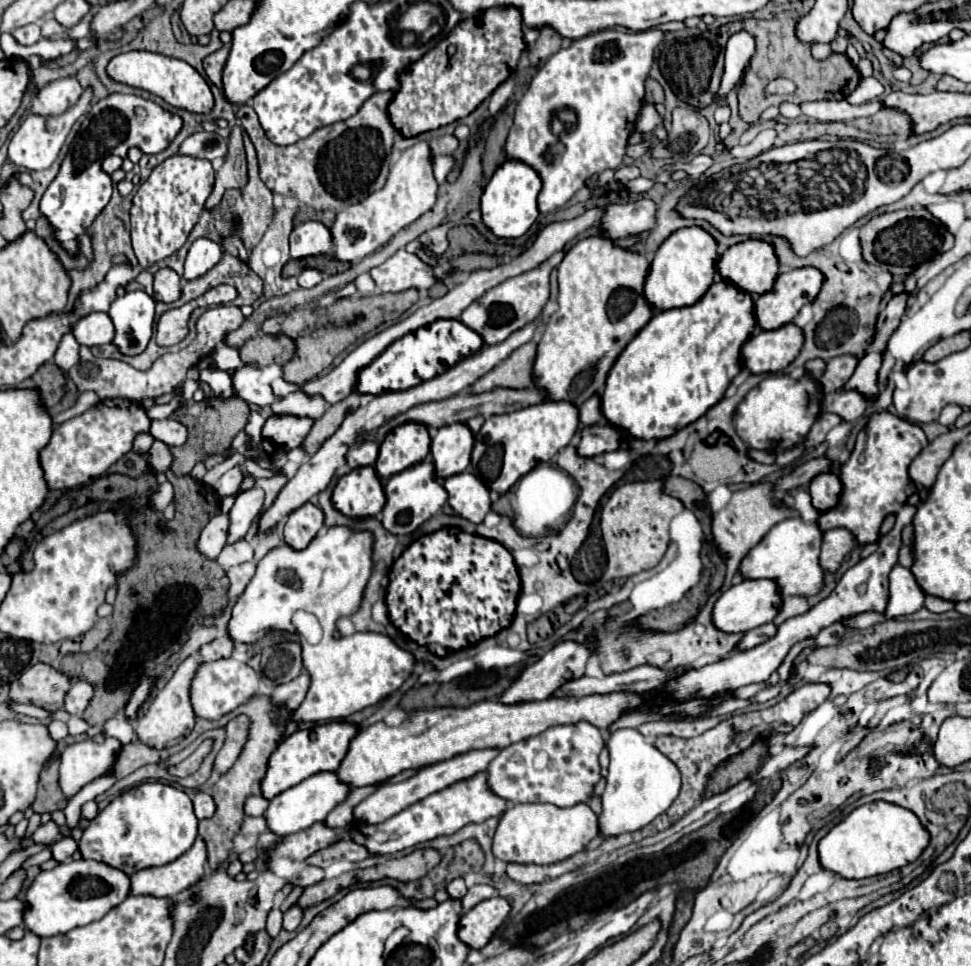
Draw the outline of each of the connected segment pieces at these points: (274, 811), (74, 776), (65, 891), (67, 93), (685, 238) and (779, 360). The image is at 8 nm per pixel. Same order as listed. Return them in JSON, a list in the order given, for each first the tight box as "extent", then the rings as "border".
[{"extent":[266,772,352,836],"border":[[[318,772],[300,782],[298,786],[292,786],[290,790],[284,790],[276,798],[270,800],[270,808],[266,810],[268,828],[280,836],[288,836],[294,832],[300,832],[304,828],[310,828],[314,822],[320,822],[326,818],[330,810],[334,810],[338,804],[342,804],[348,794],[352,792],[352,786],[342,782],[336,772]]]},{"extent":[60,738,122,798],"border":[[[106,738],[102,744],[82,740],[68,746],[60,756],[60,788],[64,796],[72,798],[94,778],[112,772],[120,748],[122,744],[116,738]]]},{"extent":[24,860,130,938],"border":[[[70,860],[54,870],[40,872],[24,892],[24,900],[30,904],[30,910],[26,910],[24,916],[24,926],[42,938],[64,934],[72,928],[100,920],[108,910],[124,902],[128,894],[130,878],[122,874],[122,870],[114,870],[112,866],[94,860]]]},{"extent":[30,76,82,116],"border":[[[74,76],[60,78],[38,90],[38,94],[32,100],[30,112],[38,116],[58,116],[70,106],[74,106],[80,96],[82,88]]]},{"extent":[644,226,718,310],"border":[[[700,226],[680,228],[676,230],[658,250],[650,264],[650,274],[646,278],[644,294],[648,302],[658,310],[682,308],[696,304],[706,290],[712,286],[716,276],[716,260],[718,260],[718,242]]]},{"extent":[742,322,804,374],"border":[[[790,322],[782,328],[762,330],[748,338],[742,348],[742,358],[754,374],[780,372],[800,354],[802,344],[804,332]]]}]

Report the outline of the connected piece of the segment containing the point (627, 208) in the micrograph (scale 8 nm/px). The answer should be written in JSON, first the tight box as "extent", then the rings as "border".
{"extent":[602,200,656,240],"border":[[[638,200],[630,204],[610,204],[606,206],[606,222],[602,222],[602,228],[606,230],[606,238],[610,240],[620,240],[632,234],[642,234],[650,232],[656,226],[656,204],[652,200]]]}

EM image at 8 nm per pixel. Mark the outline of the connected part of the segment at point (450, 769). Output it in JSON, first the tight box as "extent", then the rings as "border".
{"extent":[354,750,498,824],"border":[[[470,750],[466,754],[458,754],[450,760],[444,760],[444,762],[438,762],[438,764],[432,764],[432,766],[426,766],[422,768],[414,778],[408,778],[404,782],[398,782],[398,784],[384,784],[380,786],[374,794],[370,794],[368,798],[364,798],[360,804],[354,806],[354,822],[364,822],[364,824],[380,824],[384,820],[388,820],[390,816],[398,814],[400,810],[408,808],[410,804],[438,792],[438,790],[444,790],[446,786],[450,786],[452,782],[456,780],[466,780],[482,770],[486,770],[488,762],[492,762],[494,758],[498,756],[498,750]]]}

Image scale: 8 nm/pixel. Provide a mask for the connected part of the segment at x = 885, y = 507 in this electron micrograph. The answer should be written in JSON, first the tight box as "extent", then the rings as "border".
{"extent":[816,412,928,544],"border":[[[890,412],[872,414],[864,430],[858,432],[850,458],[840,466],[838,476],[842,480],[842,492],[834,508],[820,512],[816,520],[820,530],[846,528],[856,536],[858,544],[876,542],[882,520],[888,514],[898,514],[916,492],[916,484],[908,476],[908,466],[926,444],[928,440],[920,426],[908,424]]]}

